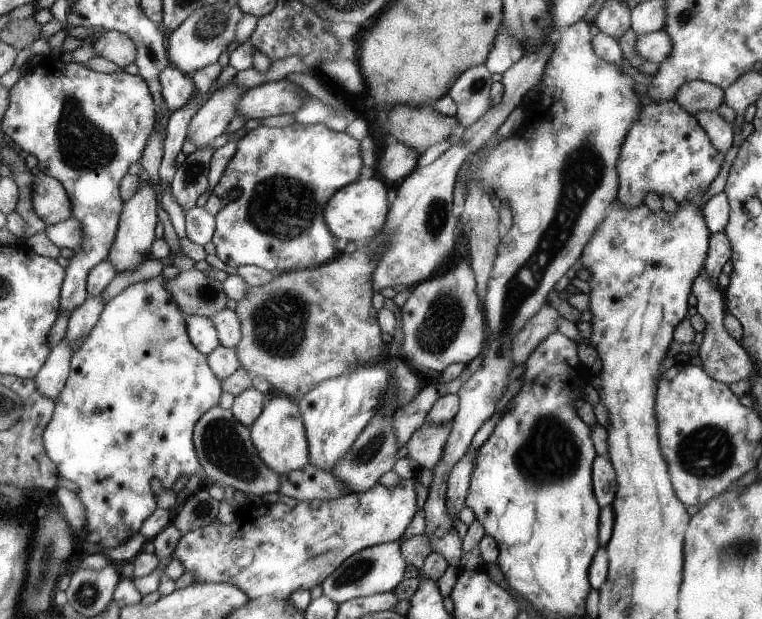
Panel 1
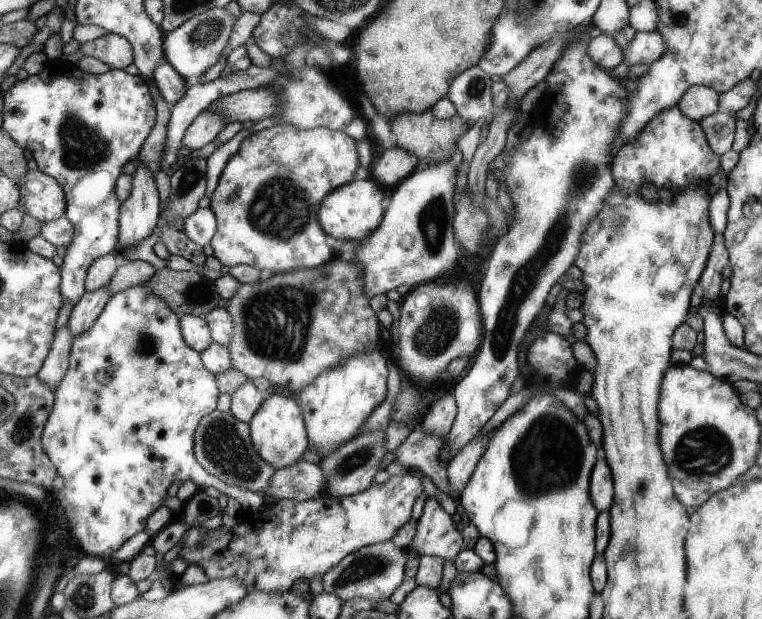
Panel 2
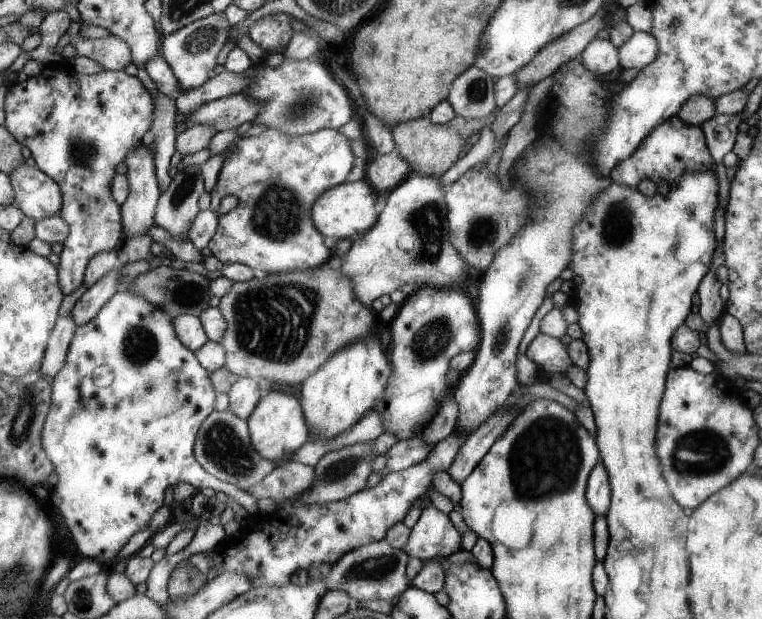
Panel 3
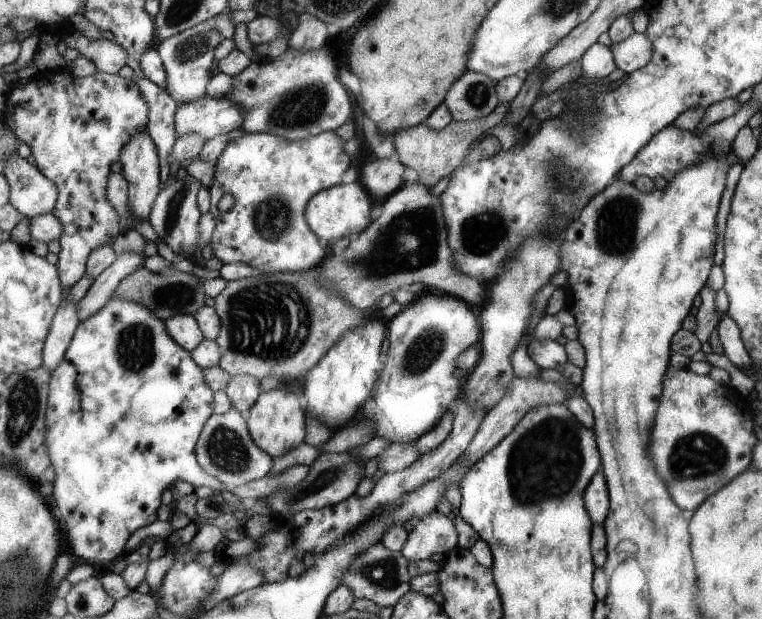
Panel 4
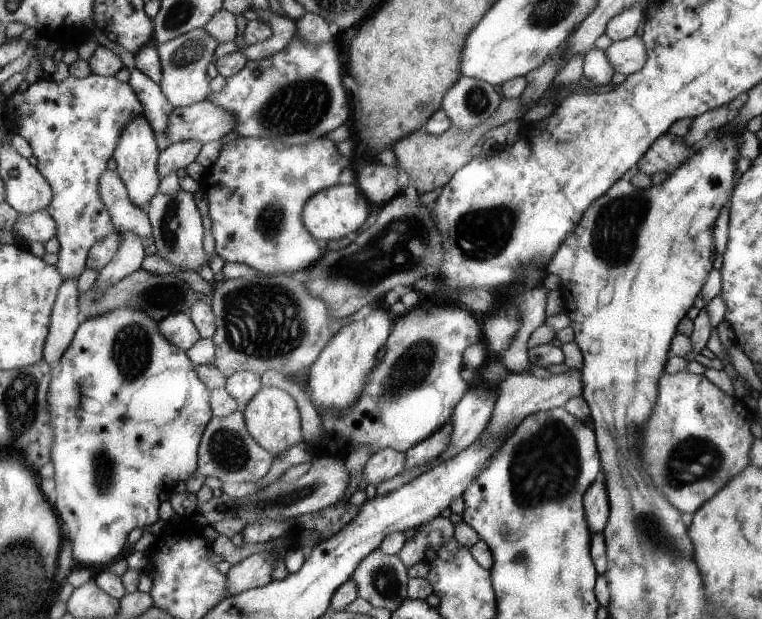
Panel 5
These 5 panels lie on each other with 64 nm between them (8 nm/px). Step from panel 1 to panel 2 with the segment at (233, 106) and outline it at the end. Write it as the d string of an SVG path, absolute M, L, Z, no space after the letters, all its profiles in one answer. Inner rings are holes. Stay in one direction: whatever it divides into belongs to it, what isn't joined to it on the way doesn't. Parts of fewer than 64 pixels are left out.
M204 109L186 129L183 146L192 151L201 149L212 142L225 126L225 122L215 112Z

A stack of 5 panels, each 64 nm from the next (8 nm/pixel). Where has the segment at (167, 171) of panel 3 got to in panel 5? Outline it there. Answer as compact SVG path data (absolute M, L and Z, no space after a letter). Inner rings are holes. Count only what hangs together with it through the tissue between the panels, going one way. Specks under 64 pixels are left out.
M136 68L130 70L129 83L144 105L143 115L156 133L157 144L160 145L162 151L166 150L171 146L167 128L174 106L169 103L158 82Z

